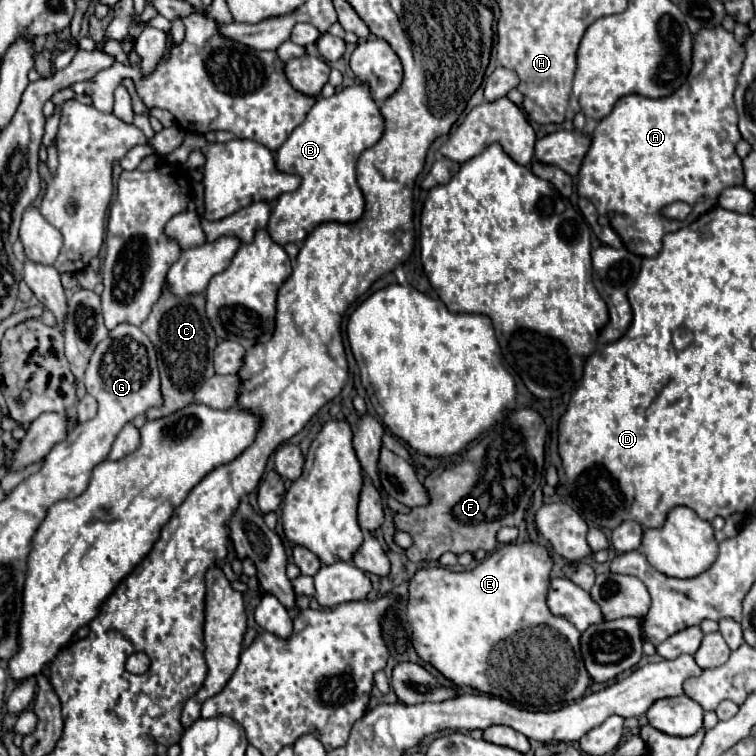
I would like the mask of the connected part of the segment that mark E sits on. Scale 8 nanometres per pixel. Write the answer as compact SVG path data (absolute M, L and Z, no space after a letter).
M509 543L503 545L501 549L489 553L481 563L477 563L473 569L467 571L449 571L441 565L427 565L415 571L415 575L409 579L409 601L407 601L407 621L411 625L413 631L413 647L419 653L419 657L427 663L431 663L439 673L443 673L445 679L451 679L455 685L459 687L475 687L481 689L489 695L501 695L503 699L509 699L513 703L521 703L521 705L533 705L533 707L543 707L543 705L555 705L561 701L573 701L583 697L591 677L585 669L583 657L581 657L581 633L575 629L573 623L569 623L565 617L553 617L553 613L549 613L547 607L547 593L549 593L549 577L551 577L551 569L553 569L553 557L547 551L545 545L539 543Z

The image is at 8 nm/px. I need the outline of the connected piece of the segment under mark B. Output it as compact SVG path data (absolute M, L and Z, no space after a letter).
M351 85L351 87L335 93L329 99L319 97L317 103L307 113L305 121L299 127L295 127L295 131L289 135L289 139L279 147L279 161L275 161L277 169L281 173L291 173L291 175L301 177L301 185L297 191L285 193L275 201L275 207L271 211L269 225L267 225L267 231L273 237L273 241L277 241L279 245L287 245L287 243L301 245L305 241L305 237L321 223L329 223L329 221L355 223L355 221L359 221L365 211L365 199L363 199L363 193L355 179L355 163L357 163L357 157L367 147L375 145L381 135L383 135L383 117L379 113L377 103L371 99L367 85Z

